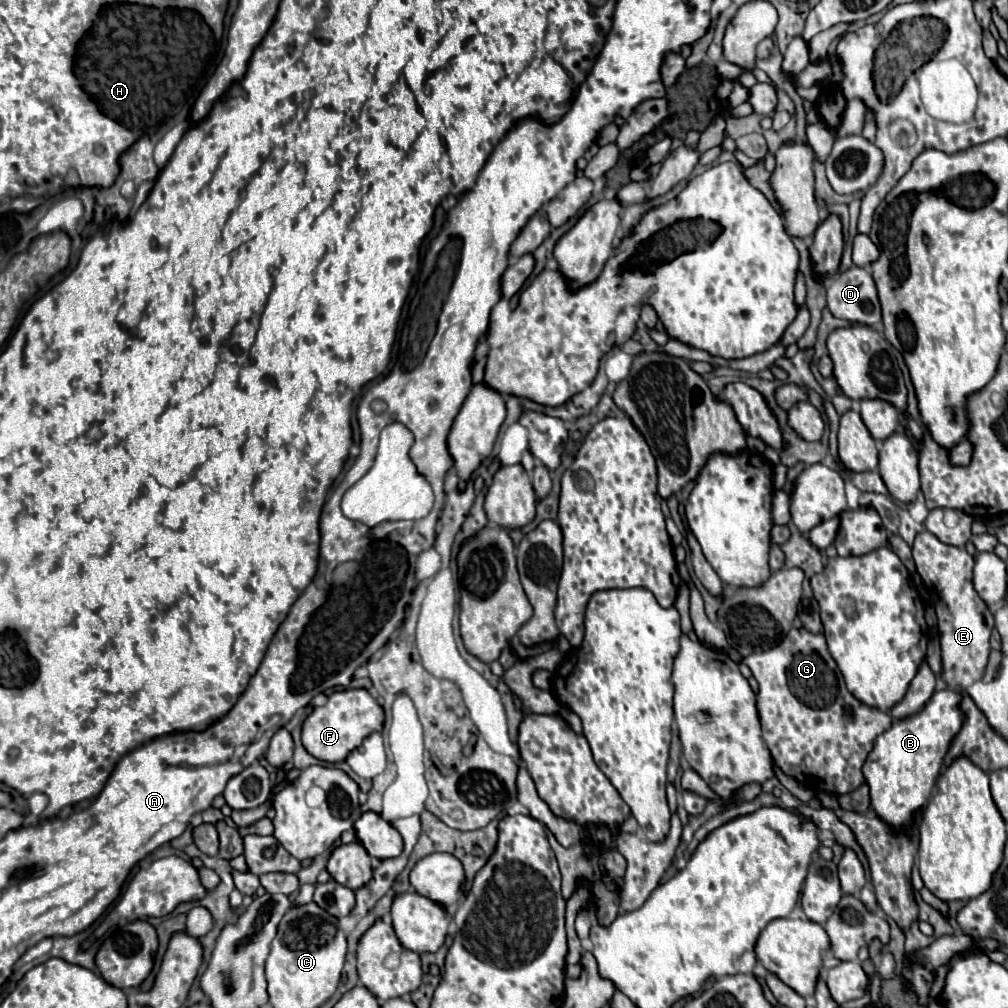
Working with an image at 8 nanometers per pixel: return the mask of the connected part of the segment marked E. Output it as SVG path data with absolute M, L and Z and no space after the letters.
M920 532L912 544L916 571L930 588L930 596L938 614L940 644L942 644L942 678L958 690L966 690L974 680L980 680L988 662L991 647L988 638L994 628L994 616L982 604L972 586L974 558L956 546L940 542L930 532Z

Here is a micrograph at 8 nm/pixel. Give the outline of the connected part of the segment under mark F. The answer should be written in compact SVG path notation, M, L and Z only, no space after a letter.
M364 688L342 690L334 692L324 706L314 708L312 714L304 720L302 744L314 758L334 764L346 760L346 756L354 748L358 748L358 744L362 744L362 740L370 736L370 732L382 730L382 724L384 724L384 710L368 690Z

